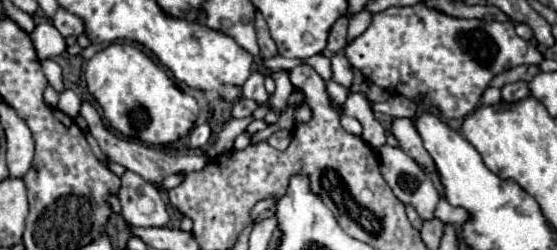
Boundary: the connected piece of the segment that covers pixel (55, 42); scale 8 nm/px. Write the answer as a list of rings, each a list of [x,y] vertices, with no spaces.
[[[50,23],[36,25],[36,29],[30,37],[34,41],[34,47],[36,47],[36,53],[40,59],[50,59],[50,57],[66,51],[66,37],[62,33],[58,33],[58,29]]]

